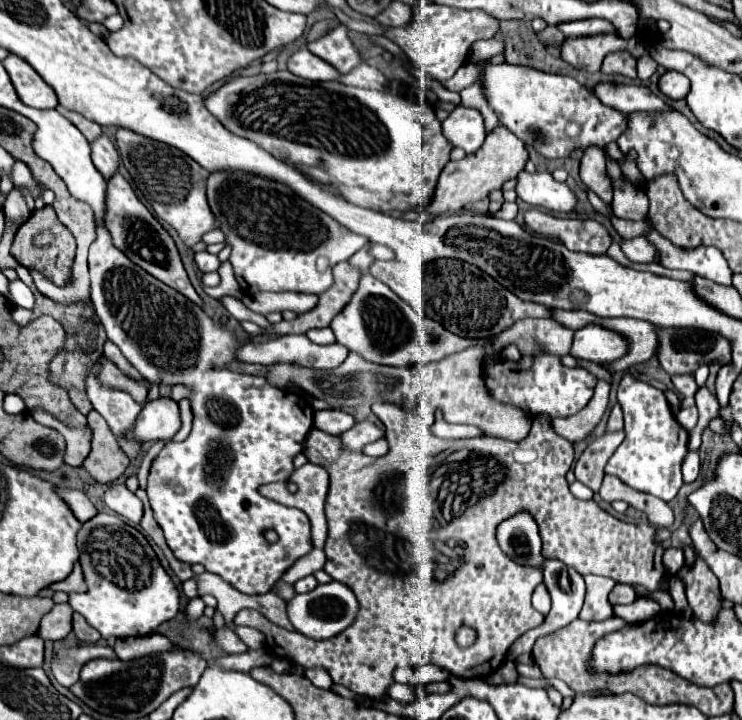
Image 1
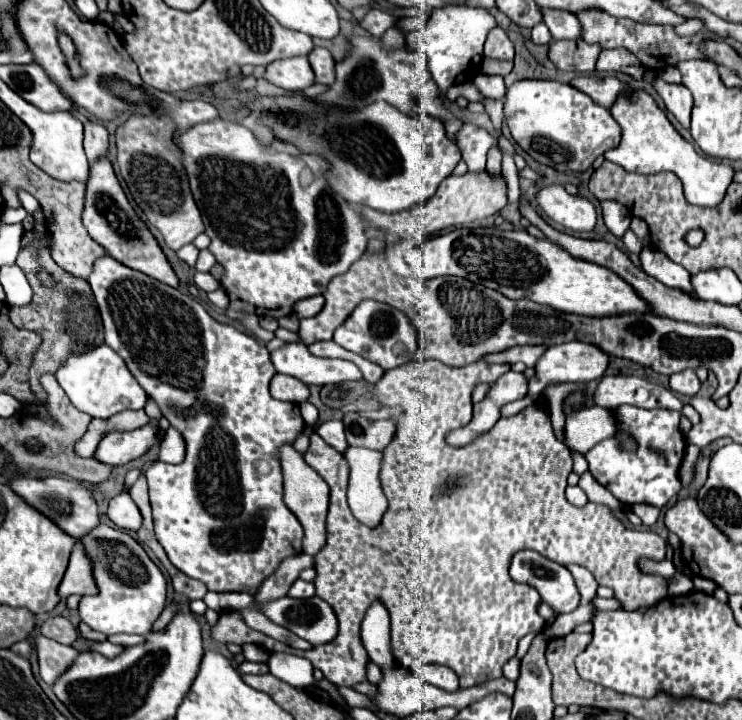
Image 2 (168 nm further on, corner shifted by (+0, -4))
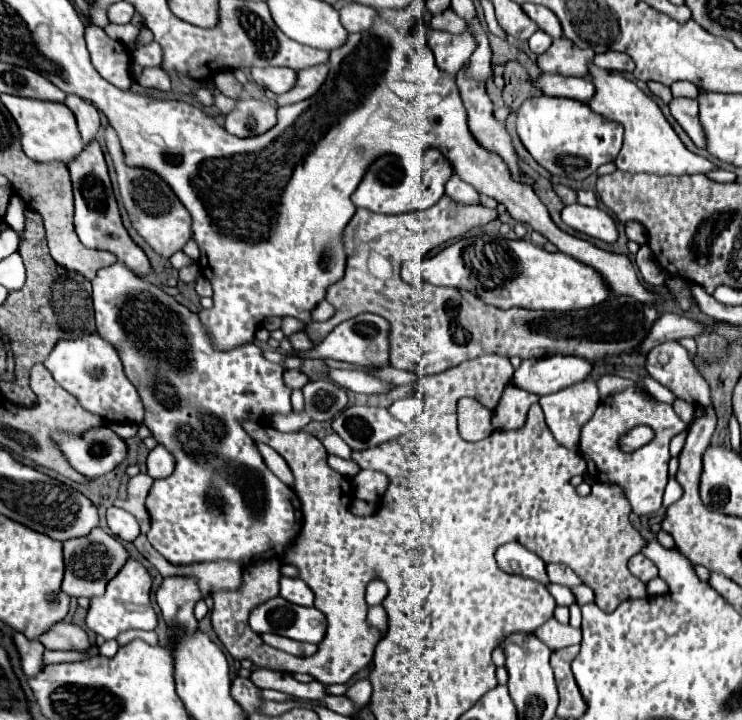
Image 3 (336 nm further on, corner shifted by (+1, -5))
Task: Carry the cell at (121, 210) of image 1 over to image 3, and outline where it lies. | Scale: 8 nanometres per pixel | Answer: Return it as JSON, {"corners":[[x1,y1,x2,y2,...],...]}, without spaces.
{"corners":[[94,141,88,147,84,147,84,151,68,165,68,169,70,169,70,177,72,177,72,185,74,185,74,203,76,203,74,227,76,227,80,241,90,249,104,249,104,251,114,253,122,265,126,265,128,269,132,269,138,275,146,275,152,269,150,261,148,261,146,253,132,241,132,237,128,235,128,231,122,223,100,145]]}

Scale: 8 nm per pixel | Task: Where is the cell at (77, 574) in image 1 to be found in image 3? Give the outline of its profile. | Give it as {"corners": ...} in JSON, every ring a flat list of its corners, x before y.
{"corners":[[100,527,90,531,88,537,78,537,78,539,66,541,64,543,66,573,64,573,64,581,62,581,62,591,70,597,88,597,88,599,102,595,108,579,112,579,112,575,116,575,116,571,120,571,120,567,124,565,124,559,128,559,128,553,122,547,122,543,116,537,102,531]]}

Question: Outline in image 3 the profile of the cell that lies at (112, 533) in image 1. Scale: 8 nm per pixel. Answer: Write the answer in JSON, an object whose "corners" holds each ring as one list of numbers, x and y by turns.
{"corners":[[128,557,128,561,116,573,116,577,108,581,106,593,102,597,90,599,90,609,86,613,88,629,92,629,96,635,102,635,104,639,116,639,120,633,128,629,146,629,146,631,154,629,158,623,158,615,154,613,150,591,152,591,150,571,144,565,140,565,134,557]]}

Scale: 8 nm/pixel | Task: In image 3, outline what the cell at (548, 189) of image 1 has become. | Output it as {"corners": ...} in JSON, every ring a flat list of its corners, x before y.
{"corners":[[578,203,566,205,562,209,560,217,568,227,572,227,580,233,586,233,594,239,614,243,618,237,618,231,616,231,612,217,606,211,602,211,600,207,584,207]]}

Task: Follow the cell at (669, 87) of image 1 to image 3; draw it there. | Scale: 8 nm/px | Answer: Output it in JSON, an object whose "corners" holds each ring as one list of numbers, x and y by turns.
{"corners":[[674,97,670,103,672,117,680,123,680,127,688,133,688,137,696,143,696,147,704,147,704,133,700,131,698,123,698,111,696,111,696,99,688,97]]}

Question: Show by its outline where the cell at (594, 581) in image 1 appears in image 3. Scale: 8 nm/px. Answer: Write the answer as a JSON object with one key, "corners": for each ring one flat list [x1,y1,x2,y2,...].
{"corners":[[552,563,546,569,548,569,550,581,582,581,570,567,566,567,562,563]]}

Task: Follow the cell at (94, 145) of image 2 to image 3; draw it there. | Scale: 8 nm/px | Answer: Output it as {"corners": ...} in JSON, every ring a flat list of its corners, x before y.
{"corners":[[68,95,66,105,76,115,78,129,80,129,80,135,82,135,84,143,90,145,94,141,98,129,100,129,100,113,98,113,98,109,92,103,88,103,88,101,84,101,84,99,76,97,76,95]]}

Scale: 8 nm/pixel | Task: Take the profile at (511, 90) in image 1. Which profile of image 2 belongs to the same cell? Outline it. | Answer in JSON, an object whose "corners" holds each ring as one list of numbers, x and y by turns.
{"corners":[[521,80,507,88,505,120,515,142,537,162,559,172,585,172,597,156,621,142,621,126,607,108,595,104,571,84,547,80]]}

